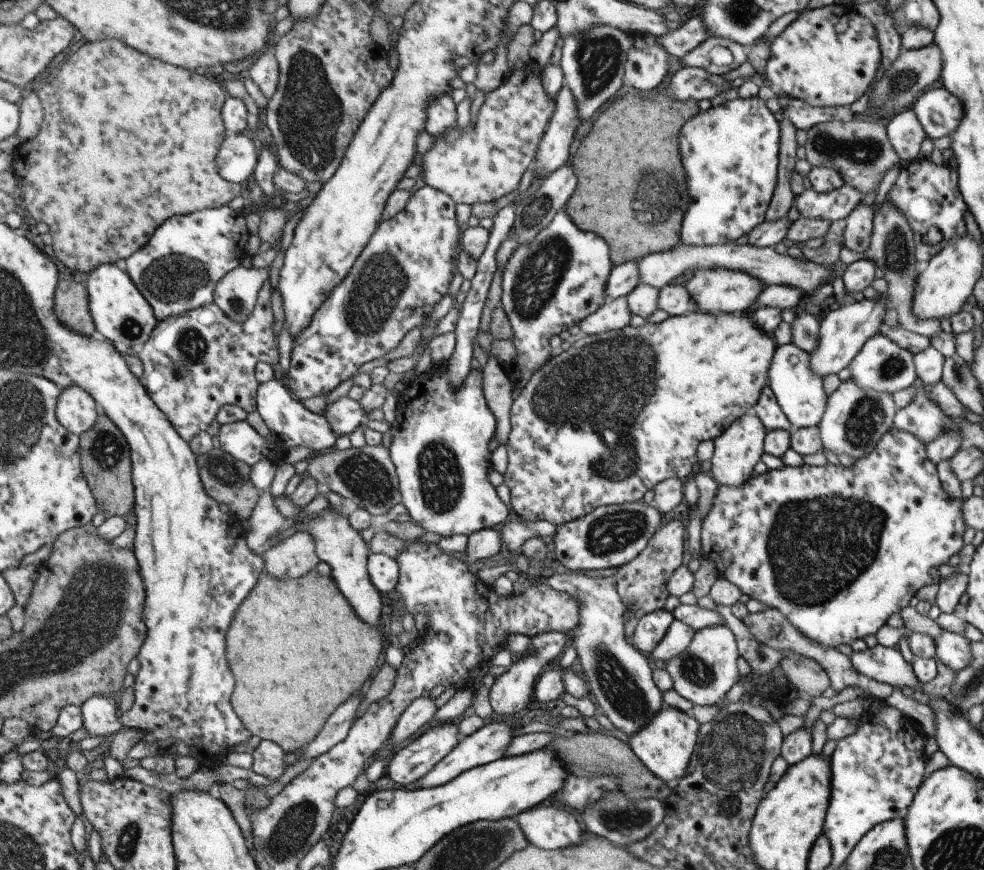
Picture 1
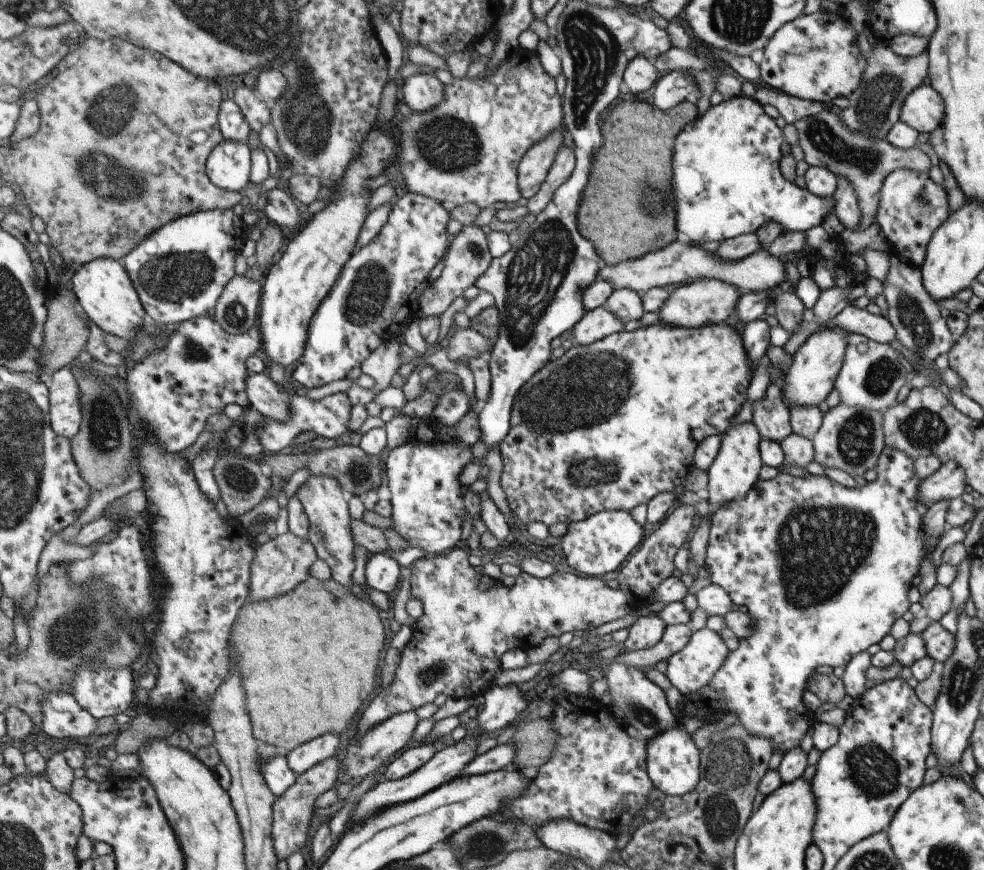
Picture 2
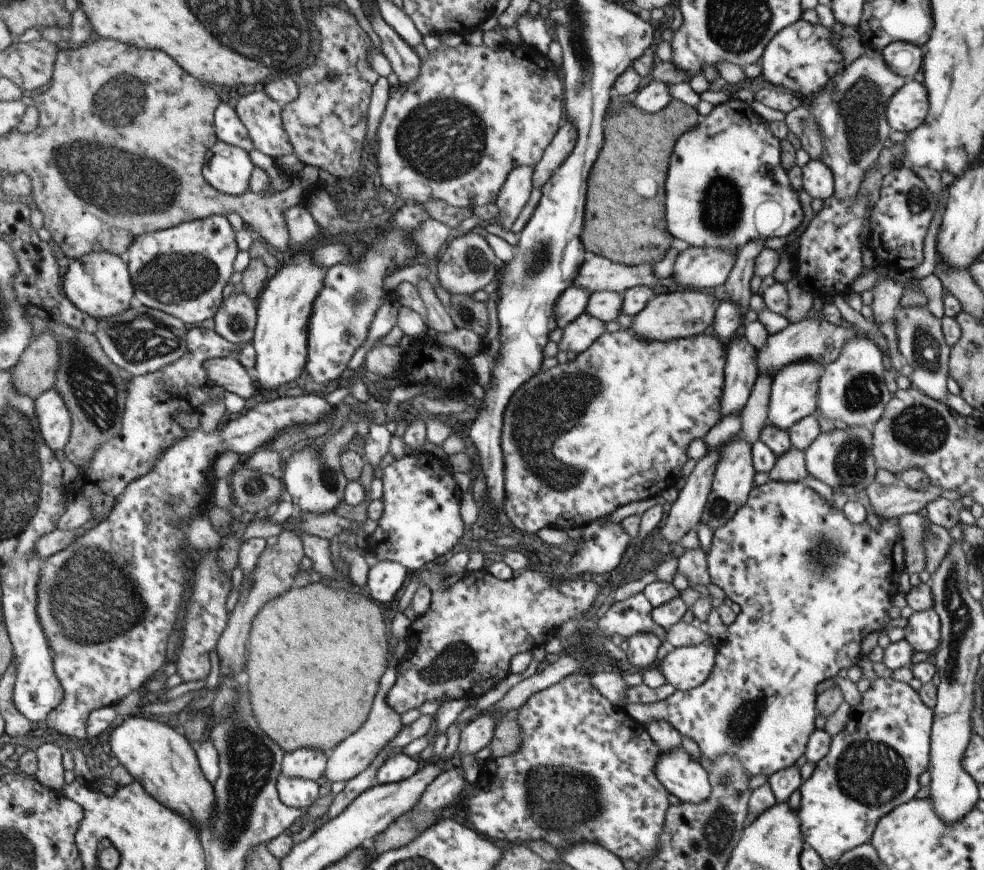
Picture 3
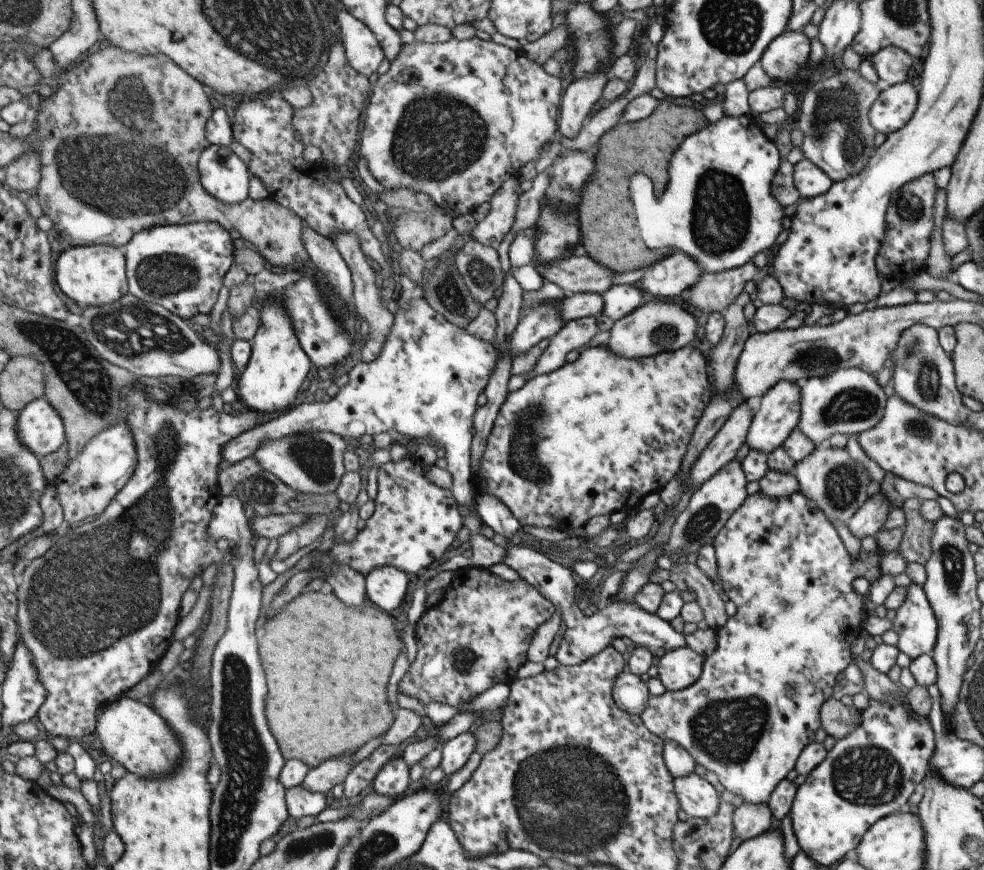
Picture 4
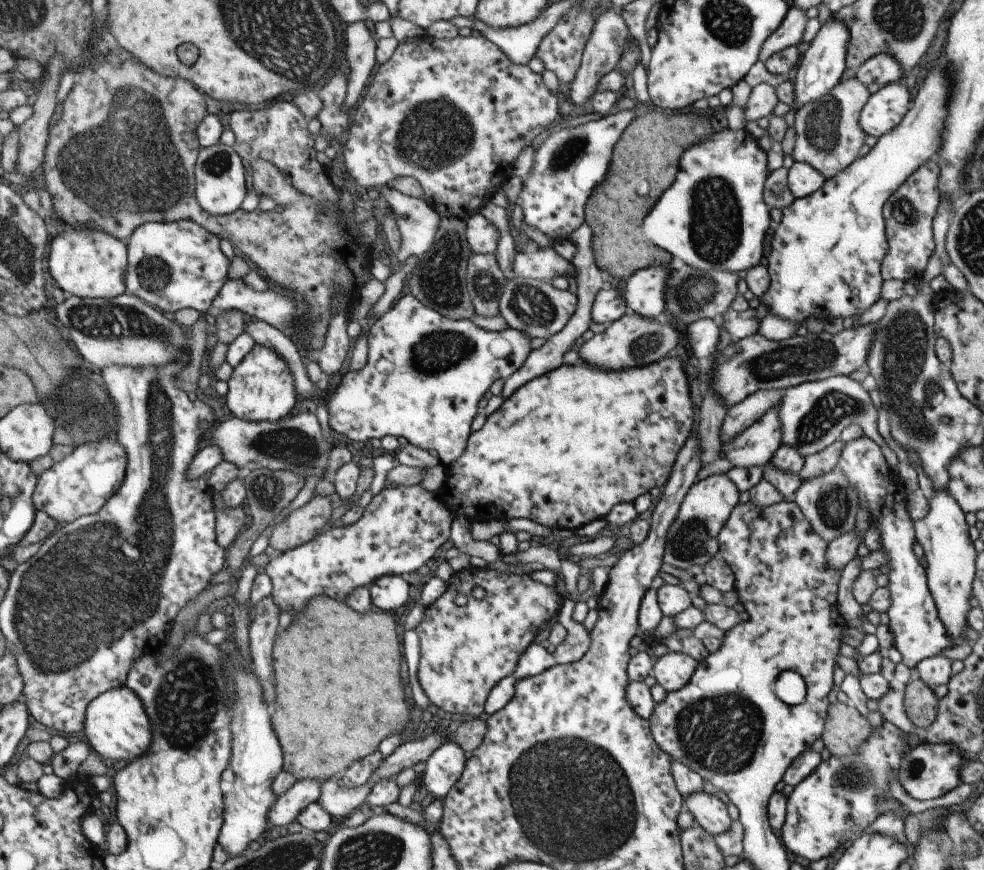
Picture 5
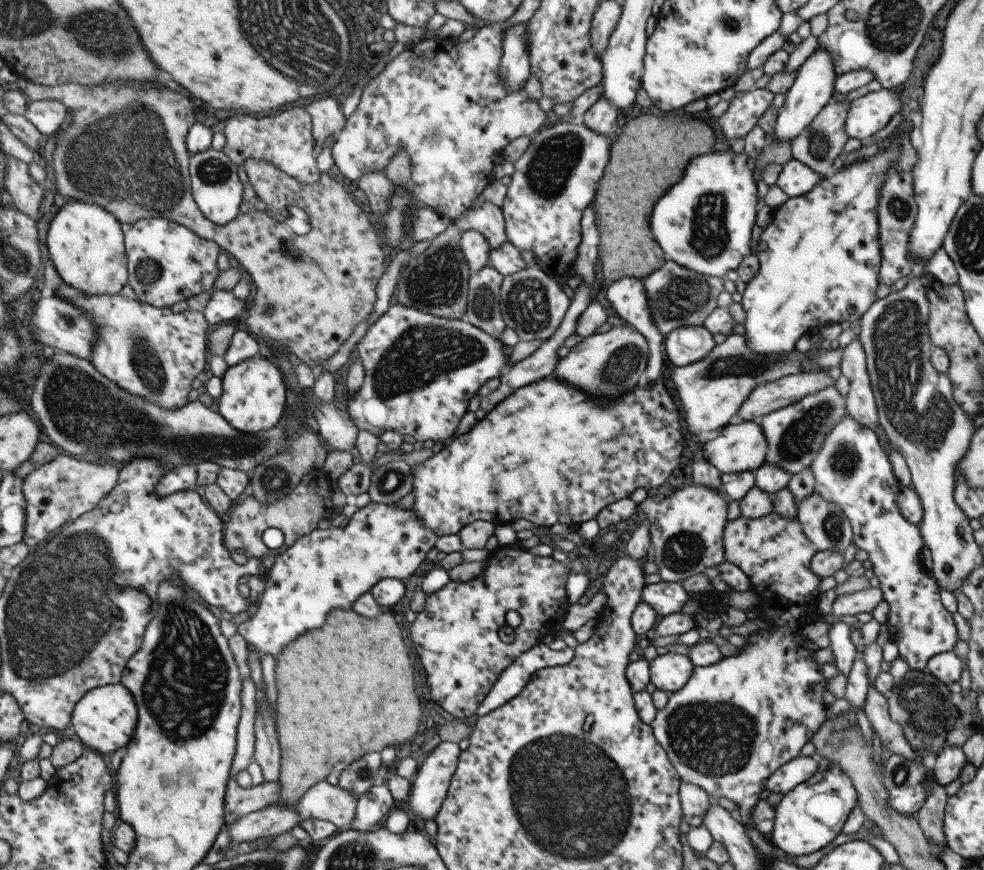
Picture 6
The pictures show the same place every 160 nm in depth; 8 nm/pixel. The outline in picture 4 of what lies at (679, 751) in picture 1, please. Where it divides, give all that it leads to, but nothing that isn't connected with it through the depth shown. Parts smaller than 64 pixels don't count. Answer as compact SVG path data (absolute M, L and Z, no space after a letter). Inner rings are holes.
M691 771L682 777L672 777L672 785L679 806L687 817L707 818L715 814L719 794L705 778Z

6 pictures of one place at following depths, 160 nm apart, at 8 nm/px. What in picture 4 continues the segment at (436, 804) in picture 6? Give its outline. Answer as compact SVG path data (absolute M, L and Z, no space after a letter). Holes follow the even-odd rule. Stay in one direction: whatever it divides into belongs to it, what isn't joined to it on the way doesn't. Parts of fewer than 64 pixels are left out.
M471 731L463 732L451 740L444 742L439 749L439 768L443 772L443 777L451 778L451 775L461 768L465 761L471 756L476 745Z

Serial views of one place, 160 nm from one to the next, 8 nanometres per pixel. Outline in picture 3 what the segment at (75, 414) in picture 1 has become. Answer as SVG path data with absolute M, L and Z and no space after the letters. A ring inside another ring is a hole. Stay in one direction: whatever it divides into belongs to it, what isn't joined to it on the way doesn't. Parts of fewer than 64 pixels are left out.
M54 387L34 399L38 429L42 439L55 452L62 451L69 442L73 421L63 397Z

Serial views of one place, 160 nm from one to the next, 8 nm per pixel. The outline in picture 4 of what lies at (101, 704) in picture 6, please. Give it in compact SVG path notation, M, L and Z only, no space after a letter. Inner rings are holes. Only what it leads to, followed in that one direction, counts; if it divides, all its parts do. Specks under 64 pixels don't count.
M122 695L111 704L100 707L95 714L93 732L97 734L102 758L121 764L135 776L165 776L179 760L179 740L167 724L141 701Z

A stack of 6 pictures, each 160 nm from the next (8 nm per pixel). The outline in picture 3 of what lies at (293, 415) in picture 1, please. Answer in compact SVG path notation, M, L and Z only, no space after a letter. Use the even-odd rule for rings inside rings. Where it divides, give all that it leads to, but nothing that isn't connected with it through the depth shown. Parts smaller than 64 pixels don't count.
M234 356L210 358L203 364L207 378L243 400L251 401L259 396L258 386L250 371L245 370Z

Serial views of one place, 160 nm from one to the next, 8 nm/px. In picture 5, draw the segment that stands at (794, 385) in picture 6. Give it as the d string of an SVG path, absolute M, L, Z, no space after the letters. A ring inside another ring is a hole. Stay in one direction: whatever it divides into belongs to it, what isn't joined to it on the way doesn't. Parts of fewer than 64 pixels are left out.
M757 391L727 408L718 432L721 444L734 439L765 411L779 406L781 394L779 391Z

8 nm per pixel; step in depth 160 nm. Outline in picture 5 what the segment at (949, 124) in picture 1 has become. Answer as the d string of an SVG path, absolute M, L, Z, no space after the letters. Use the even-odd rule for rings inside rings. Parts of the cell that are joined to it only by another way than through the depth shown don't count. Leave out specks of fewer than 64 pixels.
M905 83L883 85L863 105L859 113L859 126L865 134L879 138L899 124L912 105Z

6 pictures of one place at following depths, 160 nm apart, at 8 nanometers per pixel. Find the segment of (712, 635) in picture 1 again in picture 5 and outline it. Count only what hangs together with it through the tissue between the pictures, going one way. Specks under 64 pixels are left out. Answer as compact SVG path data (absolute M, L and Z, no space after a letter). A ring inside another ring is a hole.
M668 651L656 660L652 666L651 674L665 692L674 691L687 684L696 664L696 660L690 656Z

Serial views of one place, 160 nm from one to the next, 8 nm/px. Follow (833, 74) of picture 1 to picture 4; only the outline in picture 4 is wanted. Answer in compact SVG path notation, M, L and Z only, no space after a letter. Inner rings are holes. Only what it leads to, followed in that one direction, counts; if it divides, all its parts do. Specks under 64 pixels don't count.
M802 31L782 32L765 48L758 62L772 80L789 82L798 77L807 79L812 64L808 62L809 52L810 40Z

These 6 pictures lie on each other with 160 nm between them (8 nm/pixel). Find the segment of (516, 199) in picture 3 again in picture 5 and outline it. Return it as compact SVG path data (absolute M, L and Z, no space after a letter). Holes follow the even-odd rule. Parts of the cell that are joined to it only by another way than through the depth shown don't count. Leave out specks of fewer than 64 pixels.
M481 213L471 215L466 221L465 238L473 253L493 253L499 238L493 223Z

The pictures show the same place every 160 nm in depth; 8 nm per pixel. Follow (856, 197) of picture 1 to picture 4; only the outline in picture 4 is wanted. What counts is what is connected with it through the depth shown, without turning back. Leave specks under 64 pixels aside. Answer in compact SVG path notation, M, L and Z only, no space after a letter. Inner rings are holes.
M751 113L737 118L723 116L717 122L708 123L703 130L687 136L673 152L668 164L669 180L659 202L653 195L653 183L649 177L636 173L629 178L628 197L632 201L637 235L643 238L647 248L655 246L687 254L705 273L722 272L747 264L757 253L769 252L784 233L781 218L787 214L783 212L788 211L771 196L769 184L780 160L777 148L764 136Z

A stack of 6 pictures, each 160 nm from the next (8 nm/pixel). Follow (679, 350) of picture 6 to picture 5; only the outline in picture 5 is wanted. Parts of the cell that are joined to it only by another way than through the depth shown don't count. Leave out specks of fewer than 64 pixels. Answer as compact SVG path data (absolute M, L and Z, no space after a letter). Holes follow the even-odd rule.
M697 319L687 326L688 345L694 356L702 362L718 345L719 329L714 319Z

